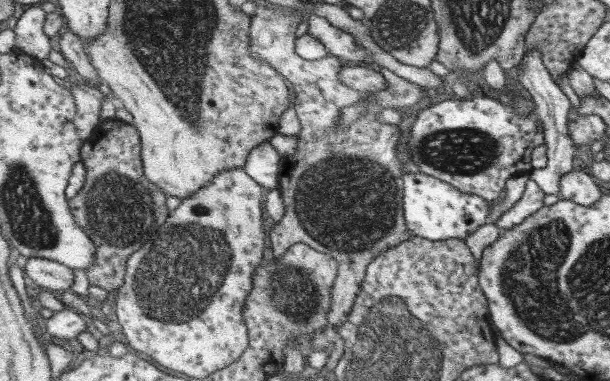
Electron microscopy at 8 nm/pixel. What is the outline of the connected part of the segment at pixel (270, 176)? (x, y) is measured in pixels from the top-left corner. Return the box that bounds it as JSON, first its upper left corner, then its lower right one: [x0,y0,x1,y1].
[244,141,281,189]

